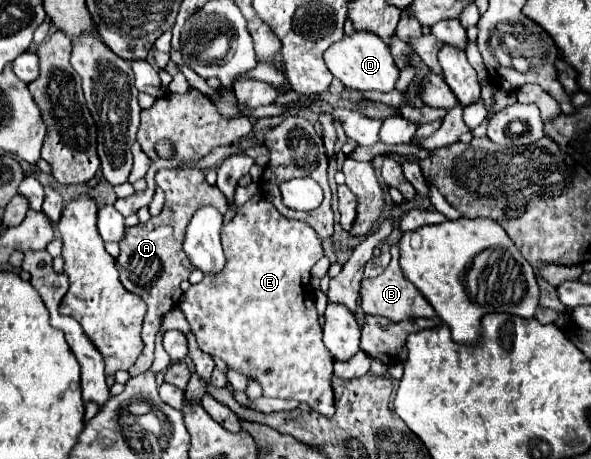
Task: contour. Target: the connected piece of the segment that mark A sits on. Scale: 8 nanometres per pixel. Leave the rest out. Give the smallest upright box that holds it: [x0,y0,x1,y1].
[115,168,227,376]

